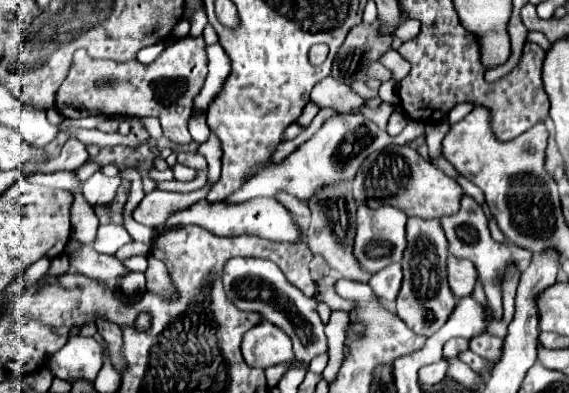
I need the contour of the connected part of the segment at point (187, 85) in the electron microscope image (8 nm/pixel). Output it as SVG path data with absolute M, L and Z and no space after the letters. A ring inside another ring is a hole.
M184 36L184 40L176 40L164 48L164 52L152 64L140 64L138 60L128 60L126 64L118 64L114 60L90 60L84 48L76 50L74 64L56 92L56 108L66 118L84 118L84 116L98 116L98 114L126 114L126 116L156 116L162 124L164 136L168 136L174 144L190 144L188 132L188 118L192 112L192 100L202 90L202 84L208 74L208 58L206 58L206 44L202 38Z

